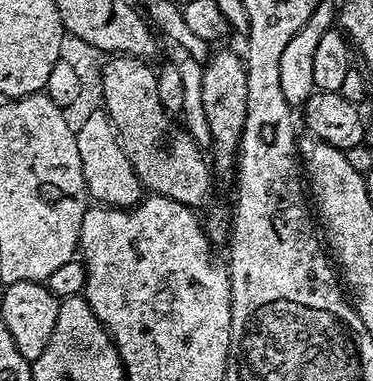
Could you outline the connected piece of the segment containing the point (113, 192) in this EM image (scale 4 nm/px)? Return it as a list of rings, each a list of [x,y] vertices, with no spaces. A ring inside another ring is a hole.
[[[104,111],[93,113],[89,121],[85,121],[76,130],[77,146],[79,147],[79,163],[83,167],[83,179],[88,196],[94,202],[105,207],[127,209],[137,204],[143,197],[143,186],[127,155],[115,136],[109,116]]]

